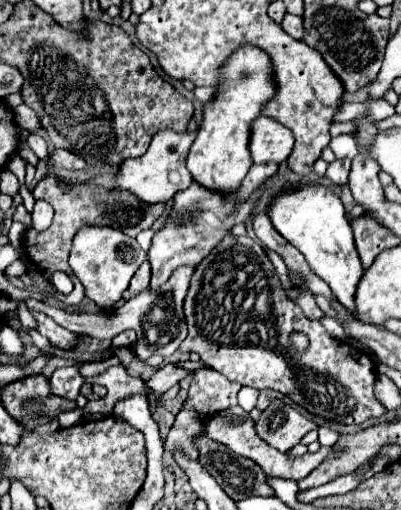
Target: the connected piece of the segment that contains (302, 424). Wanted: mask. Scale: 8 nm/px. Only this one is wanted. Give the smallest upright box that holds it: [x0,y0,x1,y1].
[255,400,317,452]

